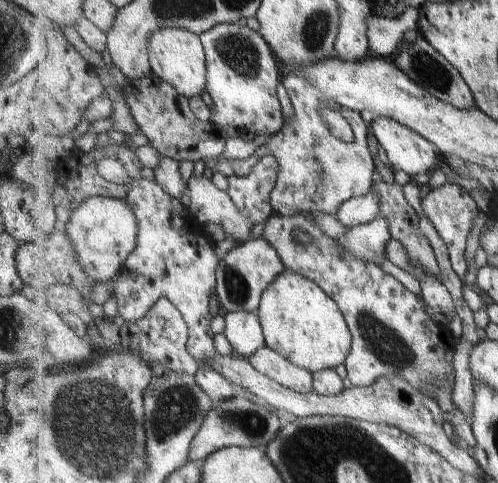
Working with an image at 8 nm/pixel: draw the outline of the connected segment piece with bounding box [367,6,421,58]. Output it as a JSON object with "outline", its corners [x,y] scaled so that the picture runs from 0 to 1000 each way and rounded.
{"outline":[[[821,12],[801,37],[773,37],[745,29],[737,37],[741,58],[743,106],[747,112],[785,116],[797,104],[797,89],[809,83],[817,66],[843,64],[841,19]]]}

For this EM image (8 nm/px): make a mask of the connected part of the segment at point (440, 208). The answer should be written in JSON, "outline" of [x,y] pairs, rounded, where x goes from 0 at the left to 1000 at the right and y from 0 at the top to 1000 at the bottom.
{"outline":[[[894,379],[884,387],[865,389],[863,395],[845,410],[845,429],[851,447],[876,474],[884,493],[894,501],[908,555],[916,567],[932,582],[938,571],[938,538],[934,538],[934,501],[942,497],[942,480],[950,472],[950,460],[958,451],[962,431],[958,418],[946,410],[946,402],[922,381]]]}

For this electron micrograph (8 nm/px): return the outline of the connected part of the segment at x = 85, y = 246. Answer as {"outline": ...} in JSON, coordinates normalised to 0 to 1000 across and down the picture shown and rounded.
{"outline":[[[187,408],[149,433],[129,435],[124,464],[155,518],[167,563],[191,584],[227,578],[277,505],[279,455],[253,412]]]}

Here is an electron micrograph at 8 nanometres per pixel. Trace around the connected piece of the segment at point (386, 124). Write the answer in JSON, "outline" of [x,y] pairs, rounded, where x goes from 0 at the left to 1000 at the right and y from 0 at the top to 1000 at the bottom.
{"outline":[[[755,242],[745,271],[757,282],[787,352],[811,352],[825,366],[871,354],[873,304],[880,304],[821,261],[785,244]]]}

